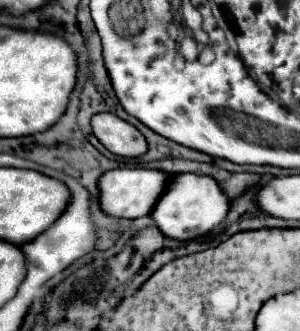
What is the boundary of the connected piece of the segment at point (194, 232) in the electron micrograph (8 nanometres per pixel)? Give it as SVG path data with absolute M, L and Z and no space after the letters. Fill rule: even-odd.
M174 174L166 192L158 200L150 216L154 218L156 226L162 230L164 236L170 236L176 240L194 240L224 224L228 216L228 208L230 208L230 198L220 190L218 182L212 176Z

